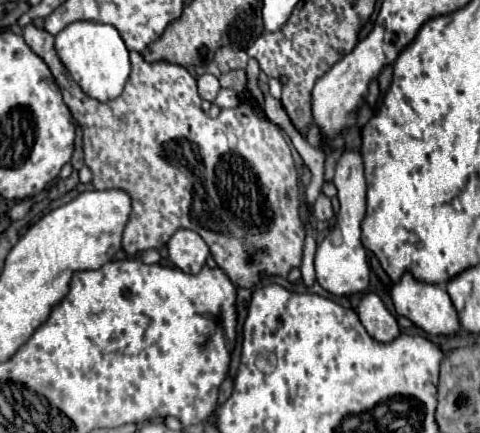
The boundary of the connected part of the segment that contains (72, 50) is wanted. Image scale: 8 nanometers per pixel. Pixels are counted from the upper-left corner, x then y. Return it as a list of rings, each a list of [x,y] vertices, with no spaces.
[[[73,22],[55,36],[55,50],[63,66],[87,96],[99,102],[109,102],[123,92],[131,72],[131,60],[129,50],[115,26],[99,22]]]

